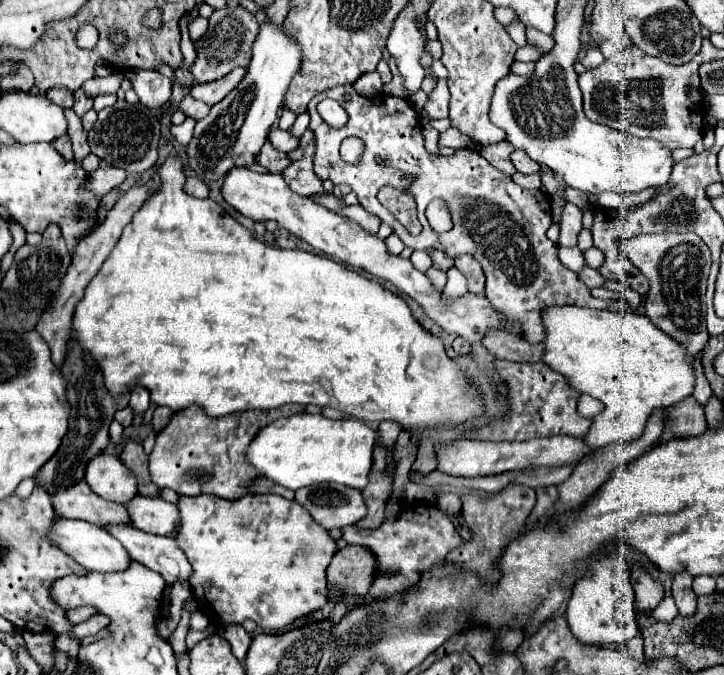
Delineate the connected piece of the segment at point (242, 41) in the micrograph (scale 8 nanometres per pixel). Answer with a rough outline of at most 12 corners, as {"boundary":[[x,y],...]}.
{"boundary":[[242,6],[210,16],[192,74],[212,82],[246,68],[258,20]]}

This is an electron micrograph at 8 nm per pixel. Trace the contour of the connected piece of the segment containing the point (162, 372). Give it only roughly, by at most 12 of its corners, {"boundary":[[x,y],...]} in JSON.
{"boundary":[[186,158],[88,282],[112,396],[482,412],[382,284],[260,242]]}

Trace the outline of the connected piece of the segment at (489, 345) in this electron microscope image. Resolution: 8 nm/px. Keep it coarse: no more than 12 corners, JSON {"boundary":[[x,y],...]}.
{"boundary":[[492,330],[482,346],[500,360],[540,362],[542,344]]}

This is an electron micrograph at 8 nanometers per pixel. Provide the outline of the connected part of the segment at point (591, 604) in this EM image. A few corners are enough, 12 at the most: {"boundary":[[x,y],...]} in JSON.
{"boundary":[[626,560],[594,562],[566,606],[572,634],[610,646],[638,634]]}

